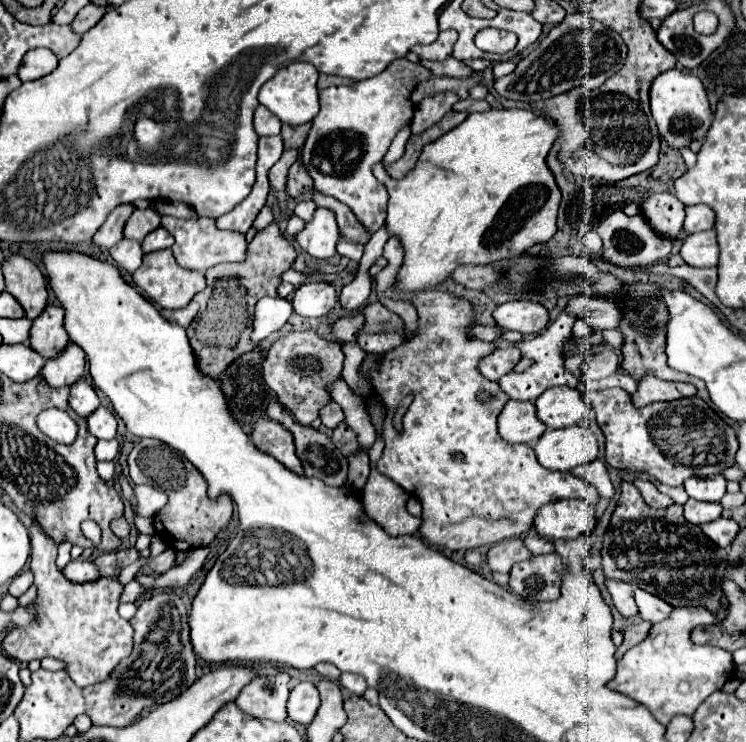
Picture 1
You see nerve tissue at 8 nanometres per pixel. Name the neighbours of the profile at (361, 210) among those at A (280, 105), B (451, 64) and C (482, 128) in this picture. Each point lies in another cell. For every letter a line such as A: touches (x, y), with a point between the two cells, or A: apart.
A: touches (318, 106)
B: touches (443, 75)
C: touches (385, 187)

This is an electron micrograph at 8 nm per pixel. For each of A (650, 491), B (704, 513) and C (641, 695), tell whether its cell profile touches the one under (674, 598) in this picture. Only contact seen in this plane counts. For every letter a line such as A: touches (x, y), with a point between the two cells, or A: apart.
A: touches (645, 500)
B: touches (687, 520)
C: touches (696, 605)

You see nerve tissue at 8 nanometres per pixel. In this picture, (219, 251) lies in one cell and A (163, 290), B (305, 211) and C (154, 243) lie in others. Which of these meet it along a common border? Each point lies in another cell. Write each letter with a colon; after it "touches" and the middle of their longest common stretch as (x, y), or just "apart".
A: touches (181, 265)
B: apart
C: touches (170, 234)

